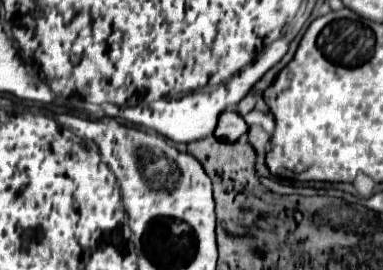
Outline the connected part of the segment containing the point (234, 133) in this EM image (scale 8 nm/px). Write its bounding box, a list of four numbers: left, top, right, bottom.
[215,110,249,142]

